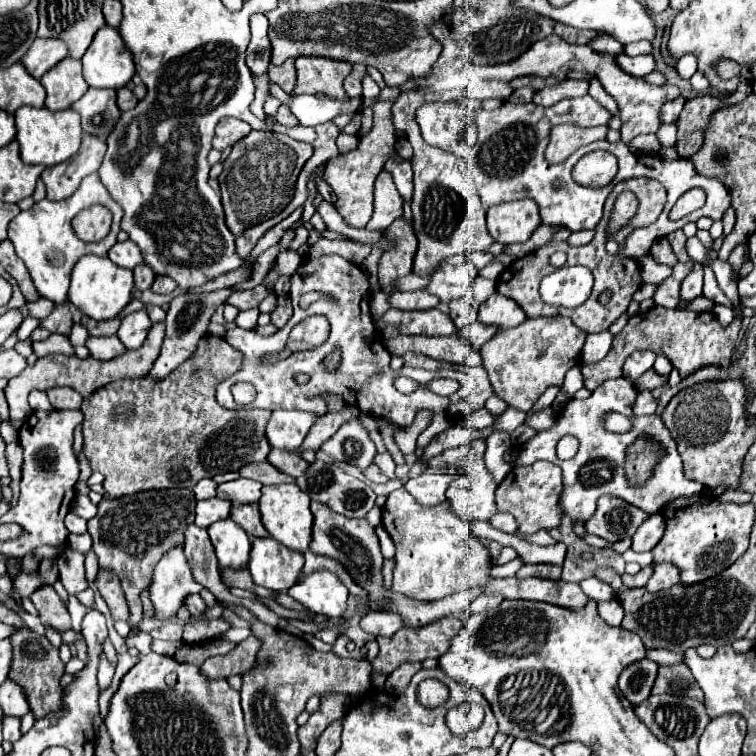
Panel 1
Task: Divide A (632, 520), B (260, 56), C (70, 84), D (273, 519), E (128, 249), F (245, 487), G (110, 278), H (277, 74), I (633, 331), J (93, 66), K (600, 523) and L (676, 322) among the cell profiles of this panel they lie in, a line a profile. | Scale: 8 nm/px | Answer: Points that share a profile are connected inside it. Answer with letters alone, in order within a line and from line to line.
A K
B
C
D
E
F
G
H
I L
J

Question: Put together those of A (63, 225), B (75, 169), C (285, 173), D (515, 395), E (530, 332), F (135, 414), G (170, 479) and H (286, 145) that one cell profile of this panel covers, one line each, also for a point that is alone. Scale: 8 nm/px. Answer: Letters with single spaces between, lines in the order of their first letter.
A
B
C H
D E
F G

